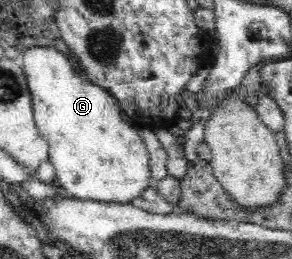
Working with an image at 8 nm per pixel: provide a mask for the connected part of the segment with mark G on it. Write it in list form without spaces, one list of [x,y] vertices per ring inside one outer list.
[[[32,46],[28,47],[22,54],[24,66],[23,70],[26,74],[26,80],[28,88],[32,95],[32,101],[34,104],[34,120],[38,126],[39,133],[48,141],[49,144],[49,157],[48,159],[54,165],[55,173],[59,183],[61,183],[61,190],[65,195],[69,197],[76,197],[80,200],[93,200],[102,203],[113,203],[113,204],[129,204],[133,200],[137,199],[142,195],[145,189],[151,187],[148,179],[150,176],[150,156],[145,141],[139,136],[139,133],[130,122],[127,122],[122,116],[122,111],[119,109],[119,105],[116,104],[114,97],[107,93],[107,90],[101,89],[99,85],[92,84],[89,80],[85,80],[83,76],[75,72],[75,68],[72,65],[71,57],[65,55],[65,53],[55,49],[51,46]]]

